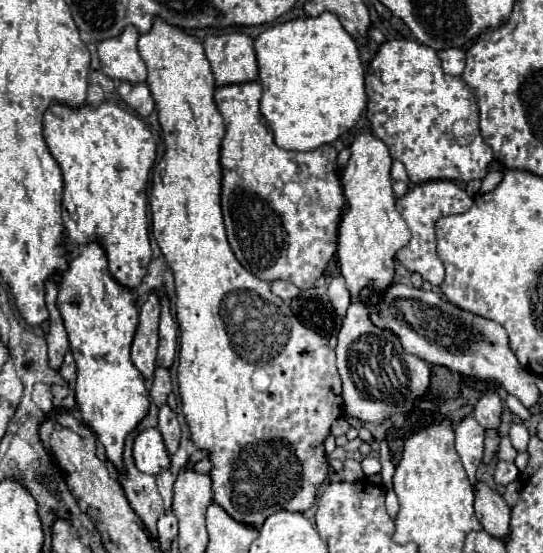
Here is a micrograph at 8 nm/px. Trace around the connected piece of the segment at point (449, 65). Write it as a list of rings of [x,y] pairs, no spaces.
[[[448,48],[448,50],[442,50],[438,52],[440,60],[442,60],[442,68],[446,74],[452,74],[452,76],[460,76],[464,72],[464,66],[466,66],[466,58],[464,58],[464,52],[460,48]]]

